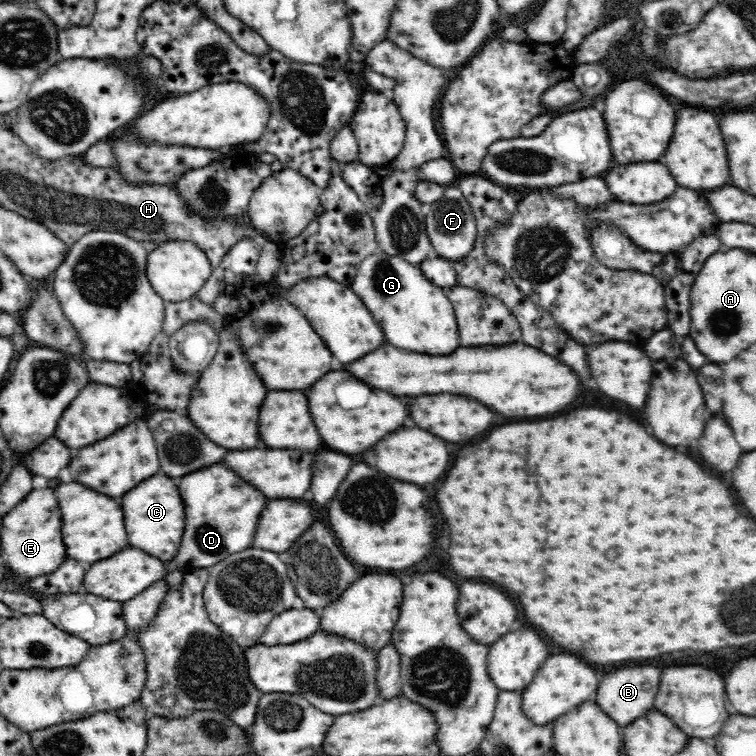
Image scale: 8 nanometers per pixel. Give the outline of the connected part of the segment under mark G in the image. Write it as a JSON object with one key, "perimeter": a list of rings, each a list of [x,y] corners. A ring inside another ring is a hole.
{"perimeter":[[[380,250],[360,262],[350,287],[362,299],[366,309],[372,313],[374,320],[382,328],[386,340],[392,346],[412,350],[412,352],[424,352],[424,354],[450,354],[461,346],[458,340],[458,325],[453,304],[442,287],[435,286],[428,281],[419,265]]]}

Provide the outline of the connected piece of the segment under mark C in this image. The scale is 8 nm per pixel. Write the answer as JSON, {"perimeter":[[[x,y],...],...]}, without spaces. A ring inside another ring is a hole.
{"perimeter":[[[152,476],[140,482],[122,498],[122,508],[126,516],[129,546],[143,550],[164,562],[170,562],[180,548],[185,527],[185,508],[178,494],[178,486],[172,482],[172,478]]]}

